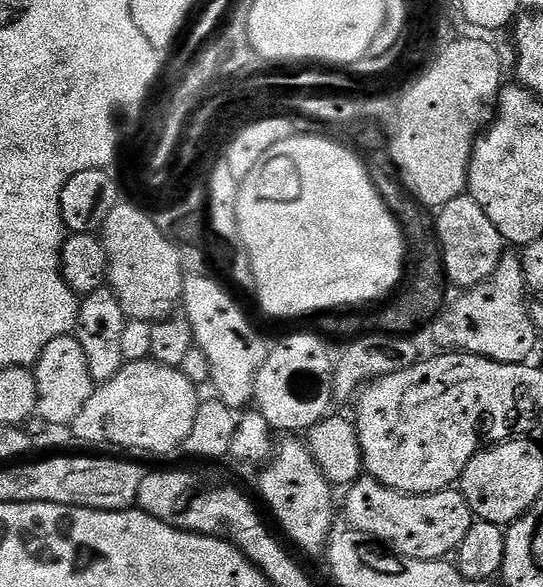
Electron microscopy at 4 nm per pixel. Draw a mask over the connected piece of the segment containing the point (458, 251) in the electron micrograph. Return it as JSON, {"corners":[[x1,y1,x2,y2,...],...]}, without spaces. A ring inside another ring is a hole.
{"corners":[[471,195,455,197,439,210,440,218,435,218,436,232,440,238,440,247,444,258,444,271,449,282,457,285,457,290,472,289,482,283,498,267,506,252,503,235,486,219,486,211,478,207]]}

